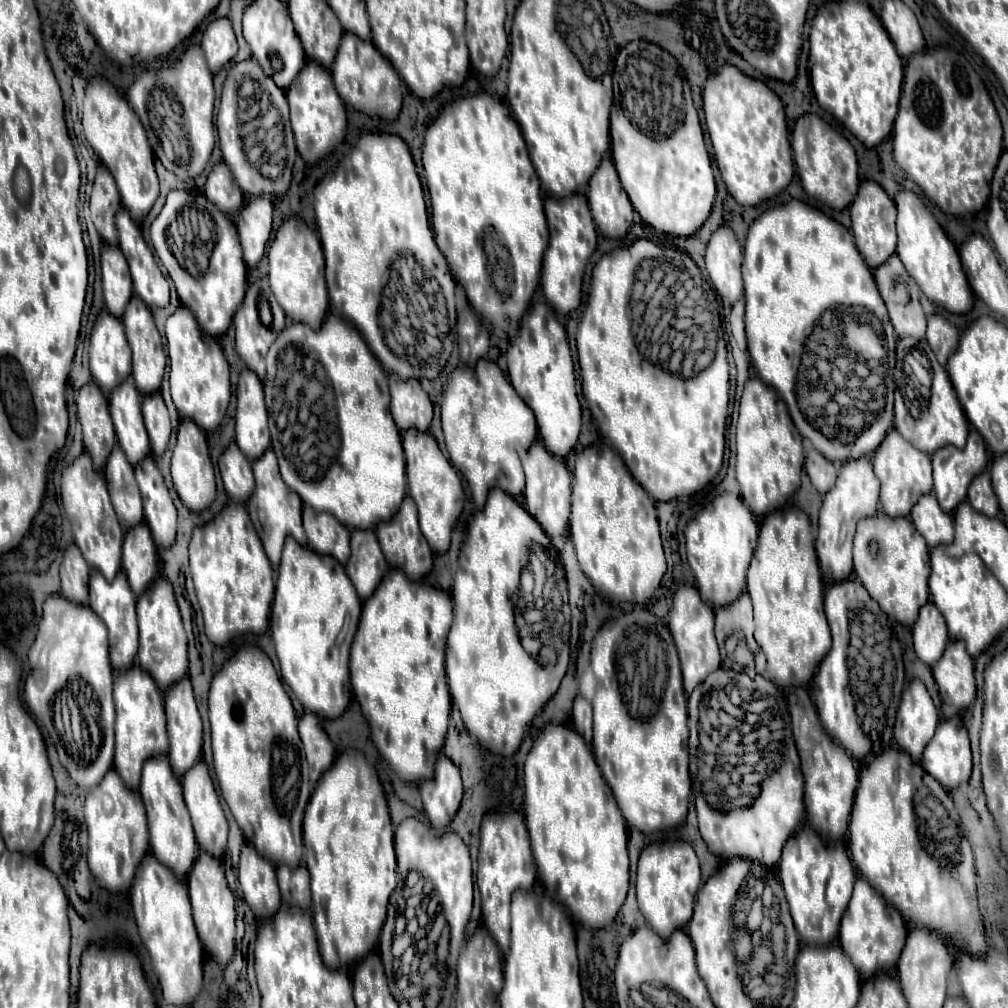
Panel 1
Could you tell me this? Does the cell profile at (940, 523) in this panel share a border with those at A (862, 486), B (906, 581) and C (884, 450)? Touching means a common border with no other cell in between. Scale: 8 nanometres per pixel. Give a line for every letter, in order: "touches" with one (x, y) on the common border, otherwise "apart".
A: apart
B: touches (919, 533)
C: touches (917, 502)

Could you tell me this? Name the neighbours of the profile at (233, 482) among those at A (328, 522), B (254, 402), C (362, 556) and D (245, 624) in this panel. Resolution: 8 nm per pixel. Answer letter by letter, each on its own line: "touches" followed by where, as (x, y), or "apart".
A: apart
B: touches (241, 452)
C: apart
D: touches (237, 501)

